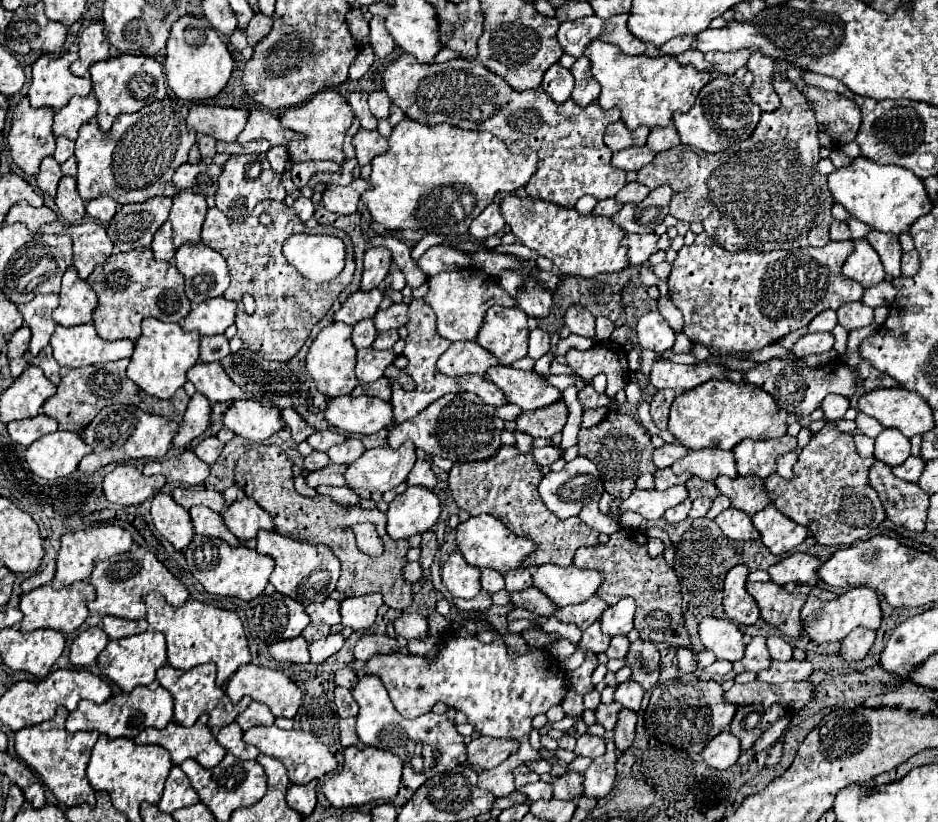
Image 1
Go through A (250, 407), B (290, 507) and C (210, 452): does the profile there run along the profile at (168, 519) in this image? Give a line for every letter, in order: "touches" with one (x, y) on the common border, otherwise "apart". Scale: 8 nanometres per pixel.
A: apart
B: apart
C: apart

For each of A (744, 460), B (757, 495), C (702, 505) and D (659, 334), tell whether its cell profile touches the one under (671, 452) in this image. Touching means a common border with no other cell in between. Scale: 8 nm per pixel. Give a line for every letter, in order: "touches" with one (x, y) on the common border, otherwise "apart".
A: apart
B: apart
C: apart
D: apart

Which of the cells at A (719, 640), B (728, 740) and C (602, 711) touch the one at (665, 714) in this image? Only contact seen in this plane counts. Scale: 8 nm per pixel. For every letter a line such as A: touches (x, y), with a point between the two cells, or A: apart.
A: apart
B: touches (712, 738)
C: apart

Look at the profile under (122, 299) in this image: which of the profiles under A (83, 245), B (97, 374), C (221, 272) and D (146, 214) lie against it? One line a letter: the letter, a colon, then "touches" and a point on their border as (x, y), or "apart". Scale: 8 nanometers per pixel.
A: touches (99, 264)
B: apart
C: touches (184, 282)
D: touches (137, 248)

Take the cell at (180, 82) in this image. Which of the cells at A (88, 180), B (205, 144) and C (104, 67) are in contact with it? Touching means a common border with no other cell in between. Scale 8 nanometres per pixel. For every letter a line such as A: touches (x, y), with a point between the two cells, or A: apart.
A: touches (179, 99)
B: apart
C: touches (165, 76)

